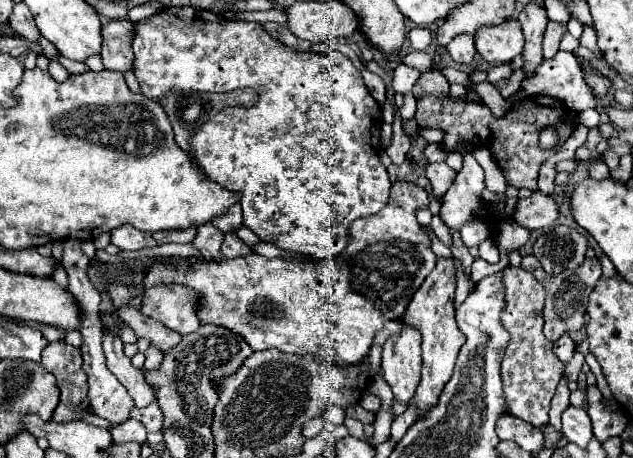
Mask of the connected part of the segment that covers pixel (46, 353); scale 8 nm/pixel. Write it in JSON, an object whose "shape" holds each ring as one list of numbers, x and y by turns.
{"shape":[[51,342,43,350,41,364,57,378,57,386,61,390,59,406,53,412,53,422,75,422,81,420,79,408,93,414,89,410,89,398,87,398,87,376,83,370,81,350,73,348,65,342]]}

